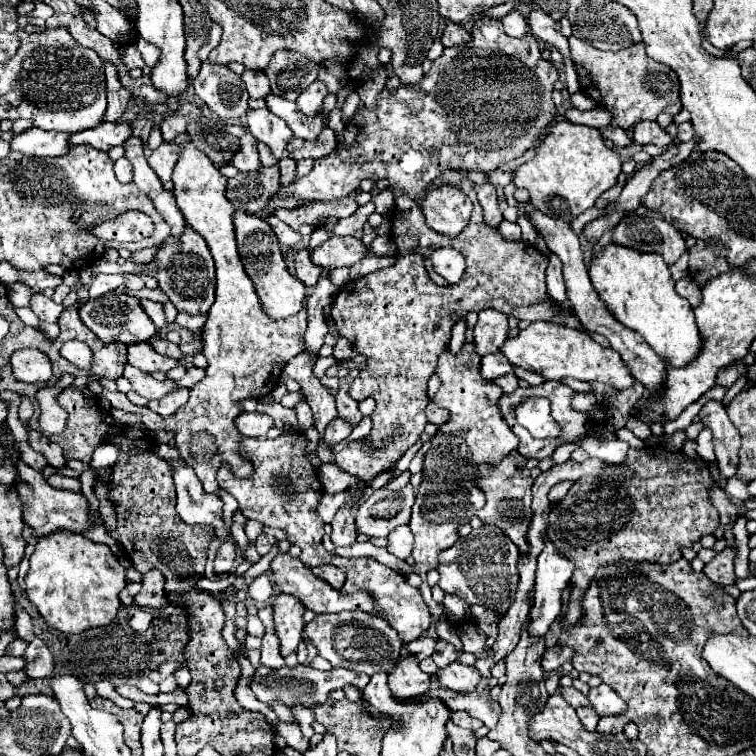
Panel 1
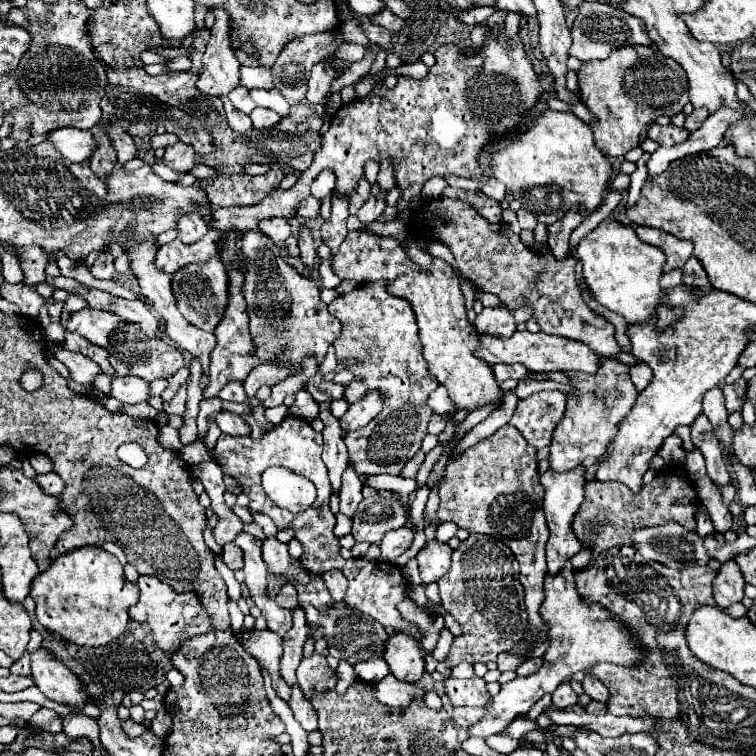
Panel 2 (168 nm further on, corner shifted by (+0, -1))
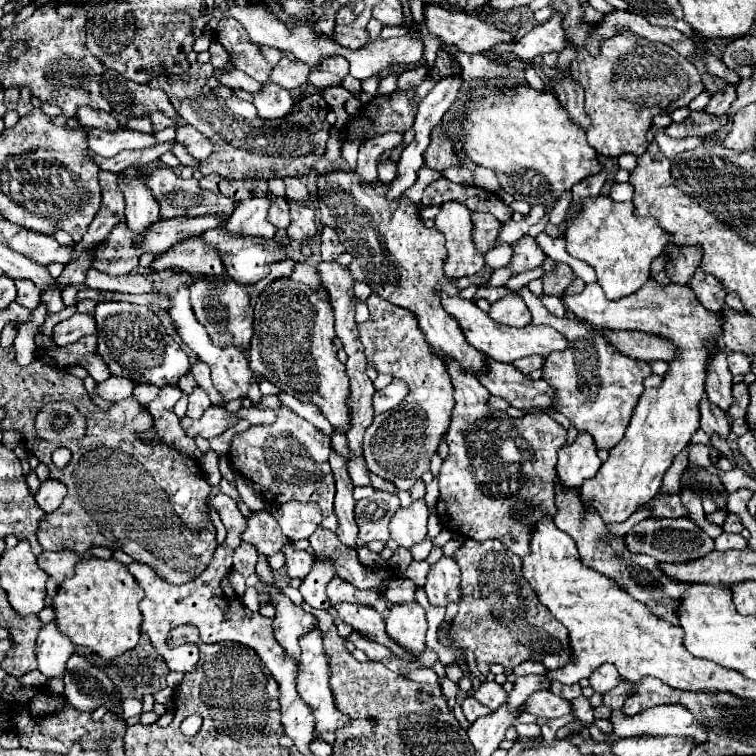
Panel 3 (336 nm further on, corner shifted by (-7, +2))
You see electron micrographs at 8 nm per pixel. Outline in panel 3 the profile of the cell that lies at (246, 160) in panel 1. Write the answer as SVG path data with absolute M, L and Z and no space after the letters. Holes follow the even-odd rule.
M232 97L232 99L228 99L226 101L226 105L228 105L228 109L242 117L252 119L256 117L256 107L253 103L248 103L248 101L242 101L242 99L238 99L238 97Z

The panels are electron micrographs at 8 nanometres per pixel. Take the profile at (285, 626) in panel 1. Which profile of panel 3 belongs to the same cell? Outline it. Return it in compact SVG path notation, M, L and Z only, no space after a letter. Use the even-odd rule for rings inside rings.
M312 629L312 631L308 631L308 635L302 635L300 637L300 649L302 649L302 655L300 655L298 677L296 677L298 695L304 699L304 703L314 713L316 733L320 733L322 729L334 731L334 729L338 729L338 727L342 727L346 723L346 717L342 713L338 713L338 709L334 705L334 699L332 699L332 691L330 691L330 685L328 685L328 659L324 657L324 651L322 651L320 631Z

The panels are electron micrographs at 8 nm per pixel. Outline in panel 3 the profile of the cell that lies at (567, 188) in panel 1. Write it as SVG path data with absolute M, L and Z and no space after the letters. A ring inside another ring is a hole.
M490 83L468 87L468 99L462 99L464 109L468 111L468 119L464 121L464 151L466 155L482 167L492 169L500 185L506 193L514 195L518 201L526 201L528 205L552 205L560 199L564 191L570 191L580 179L588 175L596 175L602 171L602 163L598 161L598 153L588 145L586 133L568 119L566 107L554 97L550 91L534 91L530 85L522 85L516 89L504 89Z

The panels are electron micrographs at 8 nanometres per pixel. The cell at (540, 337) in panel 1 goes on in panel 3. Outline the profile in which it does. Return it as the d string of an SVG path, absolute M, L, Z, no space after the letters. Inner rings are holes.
M440 293L440 303L446 309L446 313L450 313L452 317L456 317L456 321L460 323L466 341L482 351L484 355L488 355L490 359L496 359L500 363L512 363L520 357L528 357L528 355L540 355L540 357L548 357L550 353L556 351L564 351L564 347L568 347L568 339L564 339L564 335L560 335L556 329L548 327L548 325L526 325L522 329L514 329L514 327L506 327L500 325L496 321L492 321L482 309L476 307L474 301L466 301L462 297L446 297L444 293Z

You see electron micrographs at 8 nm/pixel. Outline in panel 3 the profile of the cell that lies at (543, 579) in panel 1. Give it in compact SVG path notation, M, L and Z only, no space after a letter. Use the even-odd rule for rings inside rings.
M578 435L572 445L564 445L558 451L558 479L566 491L578 491L586 479L592 479L602 461L596 455L596 447L590 435Z

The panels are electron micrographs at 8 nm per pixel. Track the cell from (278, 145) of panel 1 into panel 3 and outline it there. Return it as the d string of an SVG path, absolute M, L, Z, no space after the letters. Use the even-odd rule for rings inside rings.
M266 83L264 91L254 97L254 105L262 119L282 119L292 111L292 95L276 83Z

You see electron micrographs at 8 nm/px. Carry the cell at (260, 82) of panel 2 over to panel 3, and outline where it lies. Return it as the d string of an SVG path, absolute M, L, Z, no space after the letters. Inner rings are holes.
M282 57L280 63L272 69L270 81L284 87L284 89L298 89L306 83L310 73L310 67L302 61L290 61L288 57Z

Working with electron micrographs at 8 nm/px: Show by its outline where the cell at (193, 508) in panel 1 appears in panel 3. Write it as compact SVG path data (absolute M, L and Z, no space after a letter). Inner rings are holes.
M260 555L258 565L256 565L256 575L258 579L266 585L266 593L276 609L274 615L274 637L276 641L294 657L294 661L298 663L300 659L300 647L298 647L298 637L312 631L316 627L316 617L308 611L304 611L302 607L294 605L280 587L276 587L274 583L274 571L268 565L268 559L264 555Z

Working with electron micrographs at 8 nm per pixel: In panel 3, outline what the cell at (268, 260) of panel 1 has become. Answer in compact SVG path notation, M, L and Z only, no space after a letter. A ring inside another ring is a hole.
M290 277L274 279L260 293L258 305L254 305L254 337L250 341L250 367L254 375L262 375L284 393L290 393L300 401L310 401L318 405L320 413L332 423L332 427L336 427L338 431L346 431L350 425L350 413L346 407L348 377L344 373L344 365L336 357L336 347L332 343L334 337L334 315L324 287L310 289L308 285L296 283Z

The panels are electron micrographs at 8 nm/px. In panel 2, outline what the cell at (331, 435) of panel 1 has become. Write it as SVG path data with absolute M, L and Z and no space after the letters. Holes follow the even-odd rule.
M369 390L361 400L351 404L349 410L343 414L343 418L339 420L343 432L363 428L381 412L381 408L383 408L383 394L379 390Z

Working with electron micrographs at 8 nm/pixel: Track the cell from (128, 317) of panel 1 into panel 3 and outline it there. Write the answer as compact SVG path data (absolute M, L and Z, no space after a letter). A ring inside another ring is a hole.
M74 313L70 319L60 321L54 327L52 341L58 347L64 347L64 345L76 343L80 337L86 337L86 335L96 335L96 319L94 319L94 315Z

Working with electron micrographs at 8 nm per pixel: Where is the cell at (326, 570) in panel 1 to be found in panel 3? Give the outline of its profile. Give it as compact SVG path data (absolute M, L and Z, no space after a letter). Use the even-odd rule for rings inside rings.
M340 577L332 579L332 583L328 583L328 599L334 605L336 601L346 601L346 603L358 603L356 599L356 587L350 581L344 581Z

